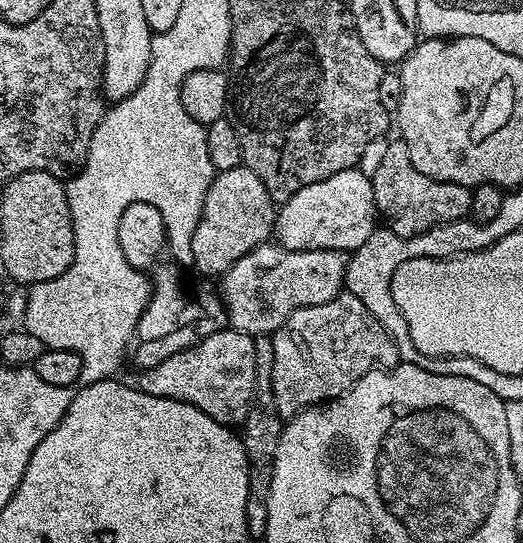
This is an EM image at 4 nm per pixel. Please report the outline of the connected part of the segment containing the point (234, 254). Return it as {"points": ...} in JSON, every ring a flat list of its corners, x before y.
{"points":[[241,165,216,174,190,242,190,262,203,277,222,276,246,253,268,242,274,234,277,205,257,173]]}

